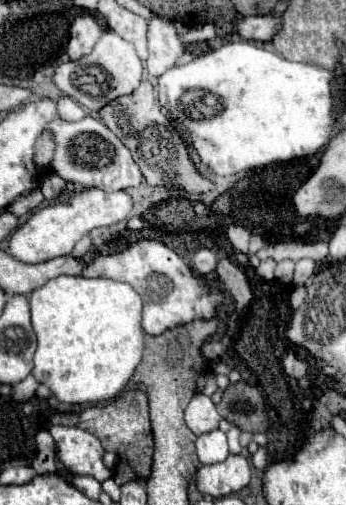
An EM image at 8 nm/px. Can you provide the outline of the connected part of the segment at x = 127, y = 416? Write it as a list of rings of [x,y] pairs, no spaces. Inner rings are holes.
[[[126,391],[120,395],[114,403],[102,405],[102,407],[88,407],[82,413],[56,413],[48,419],[52,425],[74,425],[82,427],[90,433],[94,433],[106,451],[114,451],[126,463],[132,467],[136,477],[148,479],[150,469],[152,469],[152,451],[154,451],[154,441],[152,441],[152,429],[150,429],[150,419],[148,419],[148,397],[144,391]]]

